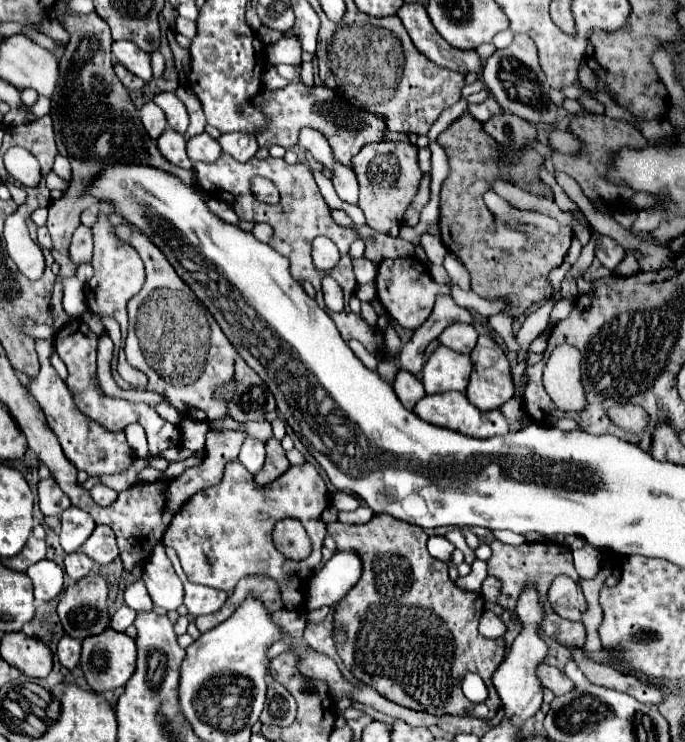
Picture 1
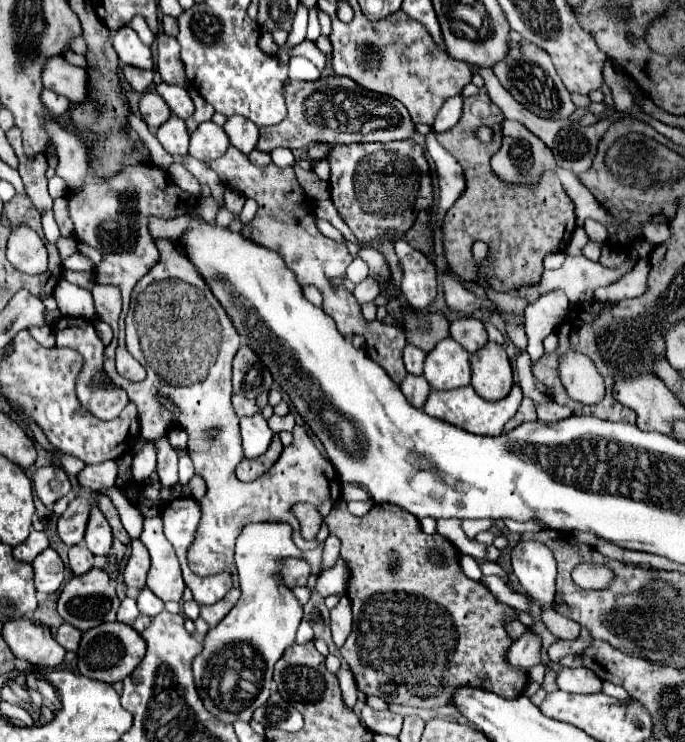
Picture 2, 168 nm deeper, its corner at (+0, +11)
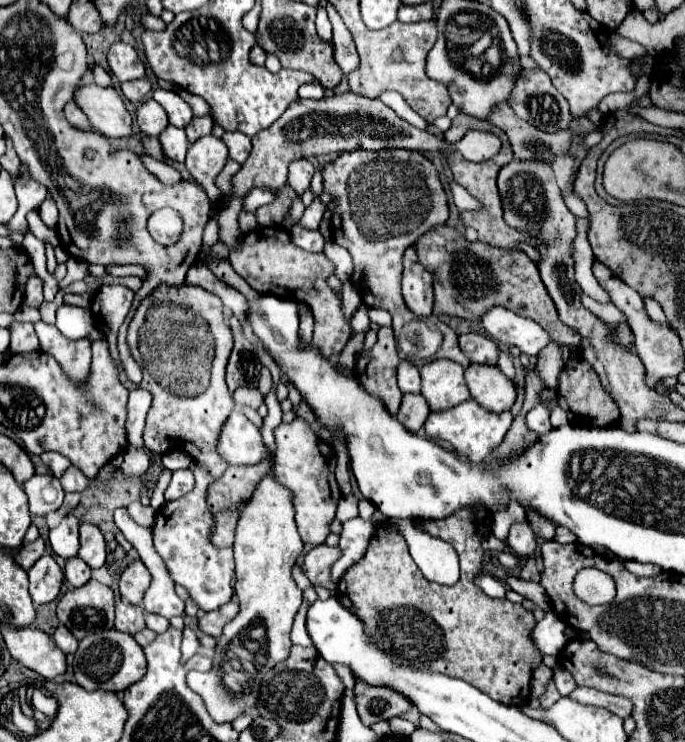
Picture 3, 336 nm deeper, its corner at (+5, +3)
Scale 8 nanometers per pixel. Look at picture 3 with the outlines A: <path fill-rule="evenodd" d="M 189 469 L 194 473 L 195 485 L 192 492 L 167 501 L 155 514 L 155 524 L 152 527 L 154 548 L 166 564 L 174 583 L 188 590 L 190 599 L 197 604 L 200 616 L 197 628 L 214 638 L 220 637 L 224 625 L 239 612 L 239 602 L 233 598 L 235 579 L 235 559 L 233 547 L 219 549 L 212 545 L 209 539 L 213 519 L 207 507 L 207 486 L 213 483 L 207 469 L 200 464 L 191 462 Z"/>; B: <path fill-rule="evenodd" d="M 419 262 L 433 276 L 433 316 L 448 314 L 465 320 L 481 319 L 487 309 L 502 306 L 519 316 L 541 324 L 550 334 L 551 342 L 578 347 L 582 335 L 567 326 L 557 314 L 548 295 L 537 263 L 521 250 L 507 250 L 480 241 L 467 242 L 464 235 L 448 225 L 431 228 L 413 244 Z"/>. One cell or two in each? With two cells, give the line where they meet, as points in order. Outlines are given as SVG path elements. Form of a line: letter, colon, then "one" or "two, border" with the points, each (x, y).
A: two, border (233, 598), (215, 609), (201, 612)
B: one

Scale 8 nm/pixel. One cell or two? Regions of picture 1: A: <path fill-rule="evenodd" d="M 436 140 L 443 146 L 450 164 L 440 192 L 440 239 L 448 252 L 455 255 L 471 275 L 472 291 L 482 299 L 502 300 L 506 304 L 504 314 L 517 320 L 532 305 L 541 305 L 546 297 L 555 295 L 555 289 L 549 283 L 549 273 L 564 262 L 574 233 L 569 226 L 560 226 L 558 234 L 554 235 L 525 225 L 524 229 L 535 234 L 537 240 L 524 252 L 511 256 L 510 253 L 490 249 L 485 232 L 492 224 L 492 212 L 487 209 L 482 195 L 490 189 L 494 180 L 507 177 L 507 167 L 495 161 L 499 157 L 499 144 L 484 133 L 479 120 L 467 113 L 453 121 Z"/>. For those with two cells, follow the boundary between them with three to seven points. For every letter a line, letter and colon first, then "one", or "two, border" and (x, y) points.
A: one

